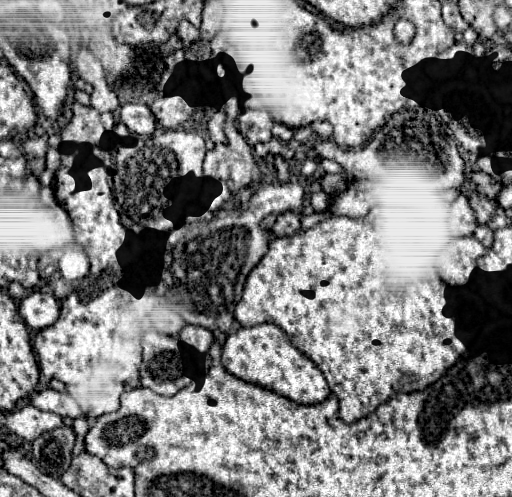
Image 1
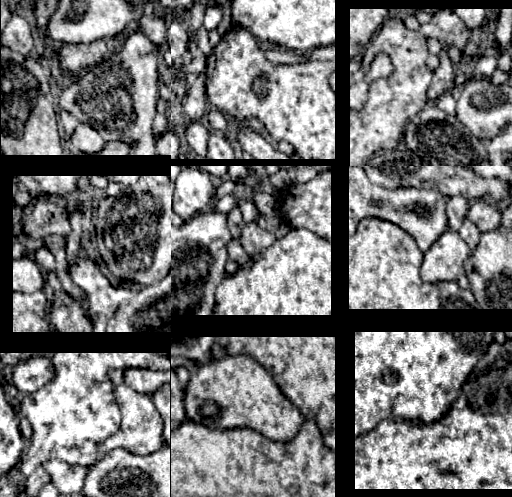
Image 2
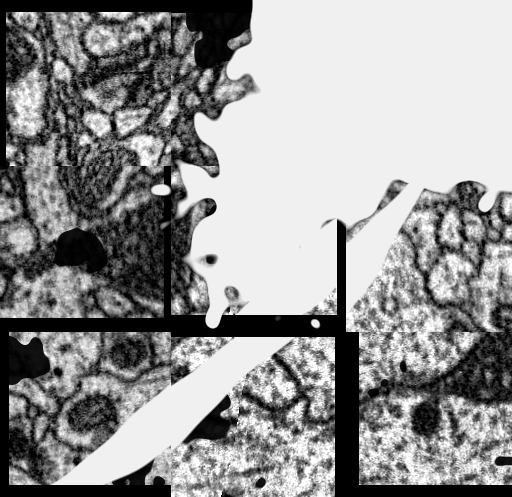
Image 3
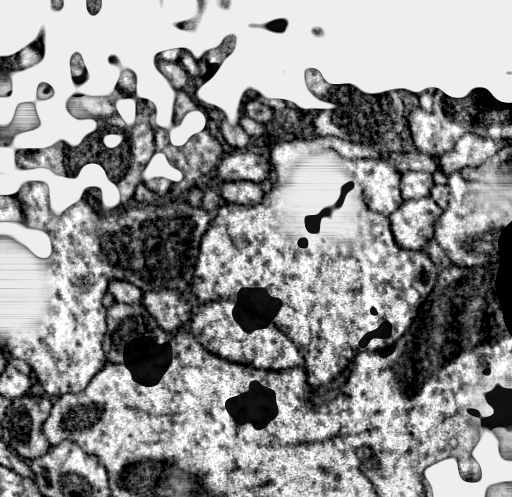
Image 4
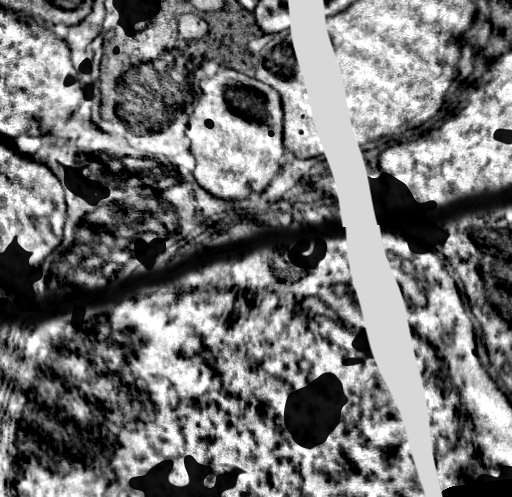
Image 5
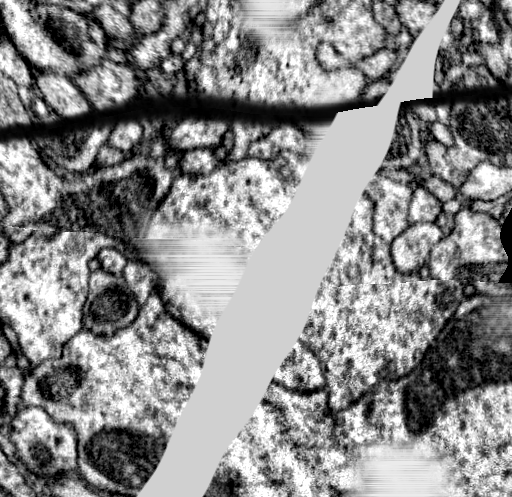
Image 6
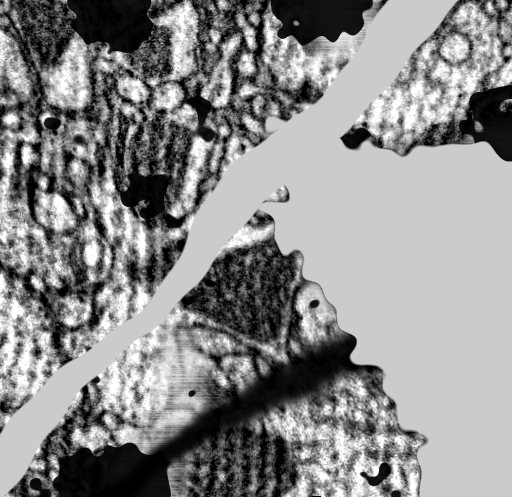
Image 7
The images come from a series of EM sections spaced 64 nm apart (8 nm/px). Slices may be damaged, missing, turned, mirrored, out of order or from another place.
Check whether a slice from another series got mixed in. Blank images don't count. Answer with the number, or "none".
5

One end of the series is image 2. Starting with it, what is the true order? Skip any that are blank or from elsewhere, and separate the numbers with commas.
2, 7, 3, 1, 6, 4

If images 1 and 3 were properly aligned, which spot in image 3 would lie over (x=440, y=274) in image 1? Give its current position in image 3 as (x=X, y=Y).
(x=432, y=295)

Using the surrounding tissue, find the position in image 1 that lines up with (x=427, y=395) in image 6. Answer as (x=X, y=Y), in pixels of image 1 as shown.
(x=447, y=407)

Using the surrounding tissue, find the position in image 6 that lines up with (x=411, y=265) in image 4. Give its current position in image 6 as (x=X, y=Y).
(x=436, y=289)

